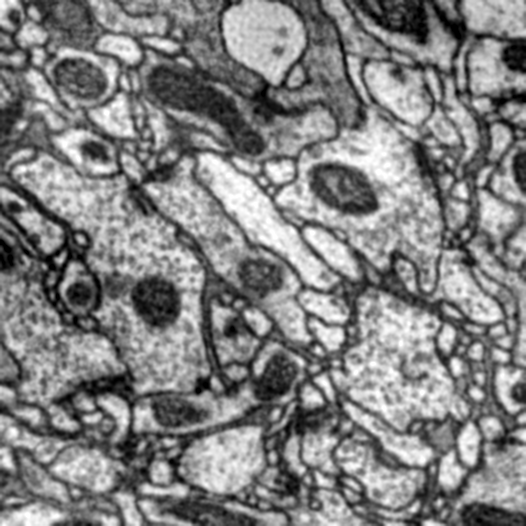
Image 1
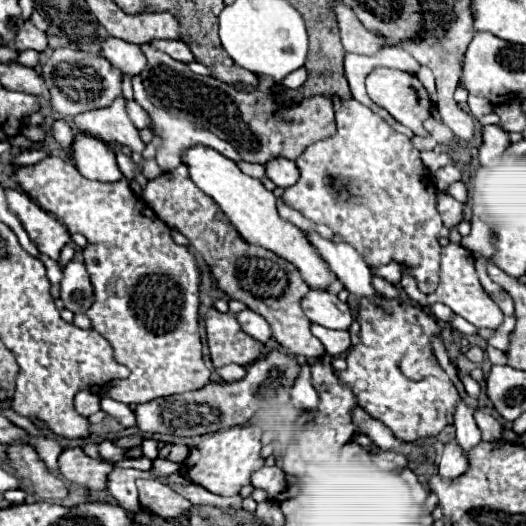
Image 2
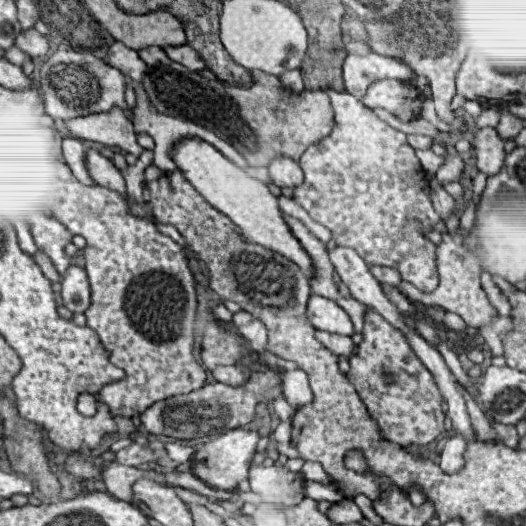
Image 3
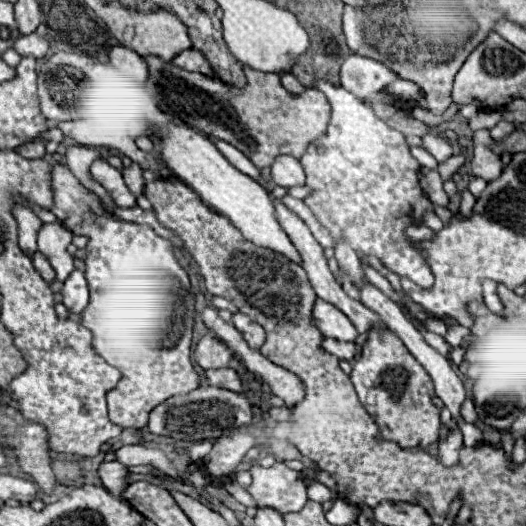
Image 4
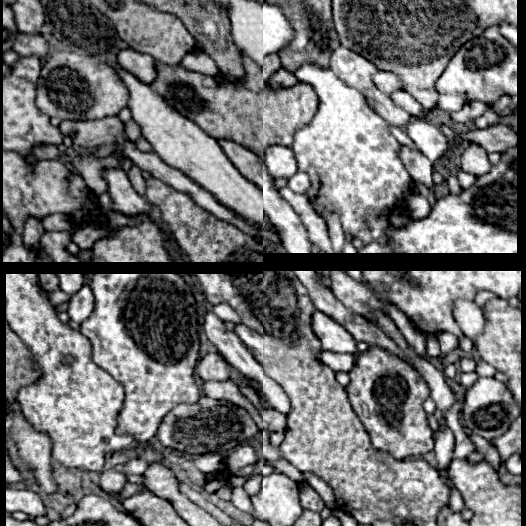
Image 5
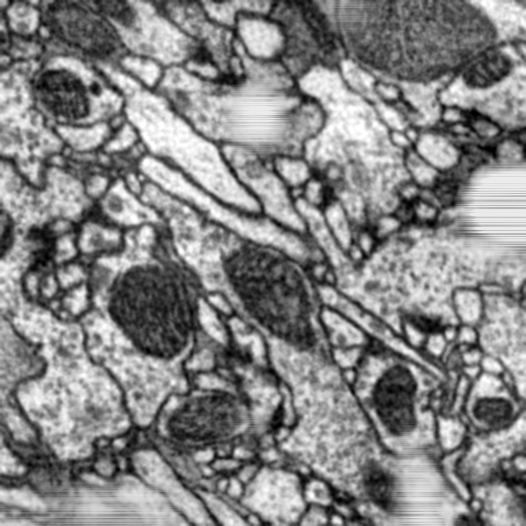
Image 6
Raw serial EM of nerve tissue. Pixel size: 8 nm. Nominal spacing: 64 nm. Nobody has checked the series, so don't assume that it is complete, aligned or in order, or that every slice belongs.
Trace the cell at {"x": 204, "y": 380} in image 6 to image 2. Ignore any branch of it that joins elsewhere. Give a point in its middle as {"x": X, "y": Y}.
{"x": 233, "y": 373}

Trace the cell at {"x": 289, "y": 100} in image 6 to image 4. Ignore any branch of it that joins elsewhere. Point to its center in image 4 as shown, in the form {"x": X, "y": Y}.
{"x": 295, "y": 88}

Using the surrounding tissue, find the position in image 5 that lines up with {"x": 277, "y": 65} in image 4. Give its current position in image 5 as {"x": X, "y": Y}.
{"x": 268, "y": 55}

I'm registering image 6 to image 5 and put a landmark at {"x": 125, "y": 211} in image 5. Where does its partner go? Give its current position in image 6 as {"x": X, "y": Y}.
{"x": 122, "y": 213}

